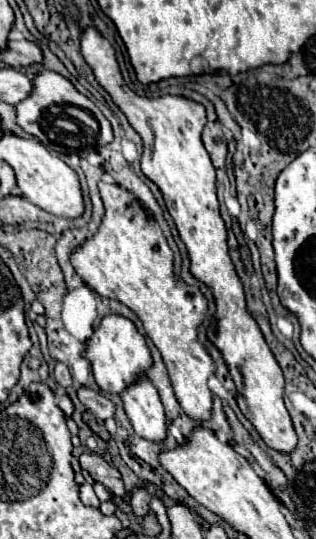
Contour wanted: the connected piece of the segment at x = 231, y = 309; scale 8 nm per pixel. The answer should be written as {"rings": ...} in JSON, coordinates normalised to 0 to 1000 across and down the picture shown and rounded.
{"rings":[[[275,50],[256,61],[256,98],[301,135],[307,154],[351,176],[364,195],[402,213],[421,239],[453,258],[446,317],[509,351],[522,362],[535,395],[560,417],[573,447],[592,455],[604,477],[604,506],[668,532],[687,558],[687,622],[668,633],[706,655],[731,699],[750,711],[750,670],[769,670],[763,696],[769,718],[750,725],[750,748],[769,770],[813,792],[839,822],[889,840],[915,840],[940,826],[940,807],[921,774],[896,748],[896,688],[832,629],[813,596],[782,577],[769,525],[750,514],[744,492],[725,477],[718,425],[693,395],[687,347],[680,347],[680,310],[636,262],[636,243],[655,228],[649,199],[611,184],[573,176],[516,180],[446,180],[415,169],[383,143],[364,91],[351,80],[301,54]]]}

